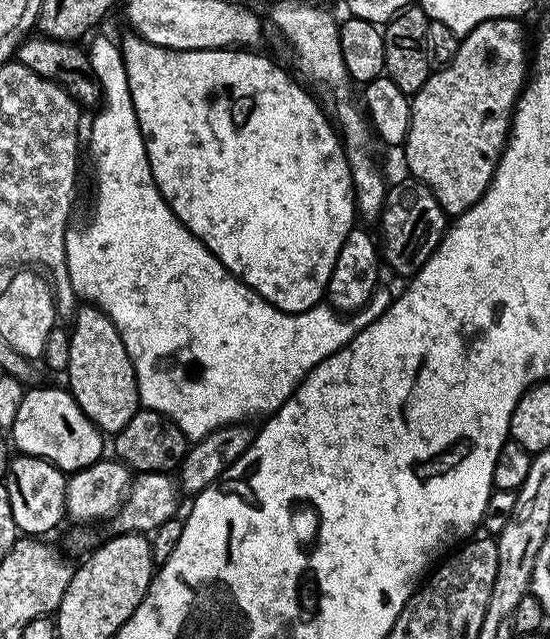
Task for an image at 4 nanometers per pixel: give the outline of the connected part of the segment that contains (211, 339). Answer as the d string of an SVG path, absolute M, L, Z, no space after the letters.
M94 38L90 39L92 42L87 50L87 55L91 61L95 79L99 81L103 89L101 109L98 111L100 114L91 122L91 158L95 161L95 207L91 210L91 223L88 226L83 226L80 230L68 229L65 236L69 280L75 289L75 295L84 303L98 306L101 312L105 312L109 316L109 320L113 320L113 324L133 360L133 368L139 385L140 403L146 409L161 412L166 418L173 420L177 424L177 428L181 428L181 432L187 439L201 439L217 428L246 423L251 420L247 418L255 418L258 414L270 416L306 380L308 372L313 368L317 368L317 364L321 364L321 360L325 360L339 350L345 349L355 339L355 335L360 330L363 330L369 324L373 324L373 320L380 318L385 312L385 308L389 308L393 297L392 291L387 291L386 285L383 284L376 286L371 299L360 310L355 311L353 317L344 316L339 311L332 310L330 305L327 304L314 306L300 314L290 314L273 304L269 304L269 300L265 300L253 288L245 285L237 275L230 274L225 268L225 264L221 264L221 260L217 260L217 256L213 256L213 252L209 252L207 245L201 240L197 240L197 236L193 236L193 232L189 232L189 228L185 228L181 224L181 220L177 220L177 216L161 196L161 192L153 180L153 172L147 159L145 140L139 127L137 112L133 108L133 100L129 92L129 76L125 72L125 60L123 59L120 43L118 41L114 42L111 38Z

